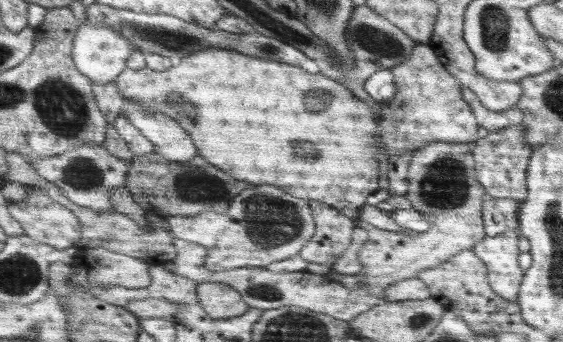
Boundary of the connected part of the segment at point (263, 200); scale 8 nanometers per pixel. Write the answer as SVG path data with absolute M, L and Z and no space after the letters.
M247 184L241 193L233 196L229 209L225 213L203 211L192 216L174 215L164 219L164 225L174 238L206 247L205 267L210 271L224 271L239 267L267 268L273 263L299 254L315 232L309 201L288 195L283 189L272 184Z

